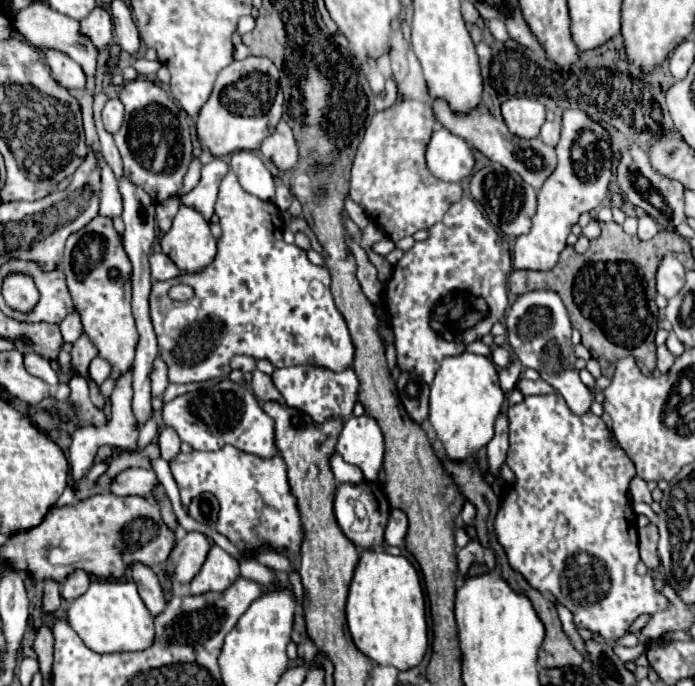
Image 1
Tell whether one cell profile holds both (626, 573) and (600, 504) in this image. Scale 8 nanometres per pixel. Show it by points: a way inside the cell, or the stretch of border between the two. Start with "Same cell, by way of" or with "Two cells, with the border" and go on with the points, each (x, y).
Same cell, by way of (629, 568), (619, 553), (601, 546)

